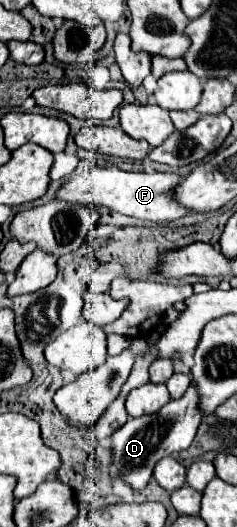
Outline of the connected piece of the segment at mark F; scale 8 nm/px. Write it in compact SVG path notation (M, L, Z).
M94 166L82 174L70 176L68 182L58 188L54 200L82 204L82 206L90 206L90 204L106 206L112 212L120 212L120 214L134 216L140 220L164 224L164 222L172 222L172 220L178 220L188 214L186 210L180 210L180 206L176 206L176 202L172 202L172 198L168 198L168 194L172 192L172 186L176 186L176 182L180 182L180 176L170 174L170 172L124 172L116 166L112 166L112 168Z

